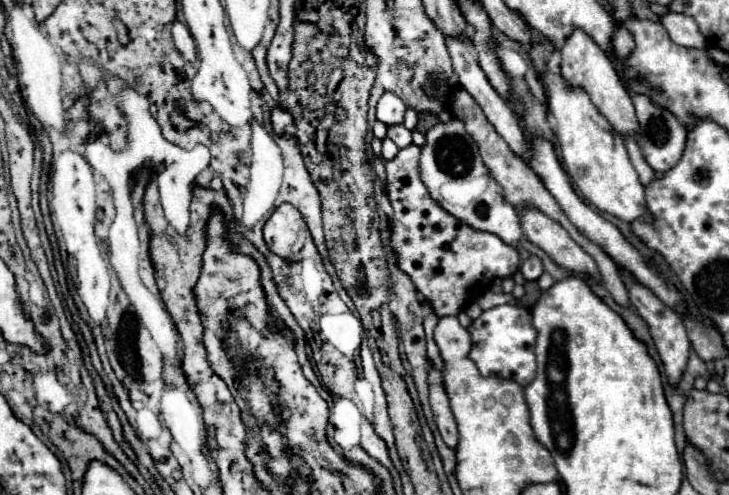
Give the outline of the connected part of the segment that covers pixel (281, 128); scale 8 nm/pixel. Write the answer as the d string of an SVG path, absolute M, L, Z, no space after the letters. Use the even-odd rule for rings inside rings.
M275 107L273 109L273 113L271 113L271 127L273 127L273 135L277 135L277 137L281 137L281 135L285 135L285 129L287 129L287 125L291 125L293 123L293 119L291 119L291 115L283 109L283 107Z

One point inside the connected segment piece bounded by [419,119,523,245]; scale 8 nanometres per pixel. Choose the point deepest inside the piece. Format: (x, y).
(451, 168)

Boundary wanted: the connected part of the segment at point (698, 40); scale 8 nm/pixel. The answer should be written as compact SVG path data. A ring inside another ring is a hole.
M667 13L661 17L661 25L667 29L673 43L679 43L683 47L695 47L695 49L707 49L707 41L699 33L699 27L695 19L681 13Z

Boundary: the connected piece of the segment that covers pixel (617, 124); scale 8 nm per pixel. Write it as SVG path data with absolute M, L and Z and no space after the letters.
M575 29L563 49L561 49L561 75L571 85L581 85L589 95L591 101L597 105L601 115L615 127L619 133L635 133L637 131L637 119L635 119L635 107L631 103L631 97L627 89L623 87L617 71L613 69L609 57L603 53L603 49L581 29Z

